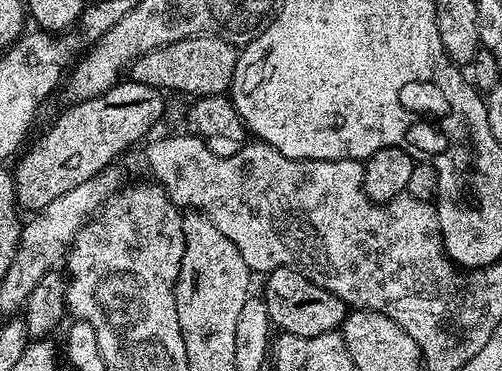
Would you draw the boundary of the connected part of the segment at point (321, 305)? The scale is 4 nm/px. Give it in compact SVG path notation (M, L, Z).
M275 268L264 280L264 308L277 324L280 332L298 334L302 338L314 338L318 334L335 332L344 323L346 305L330 290L308 280L295 268Z

